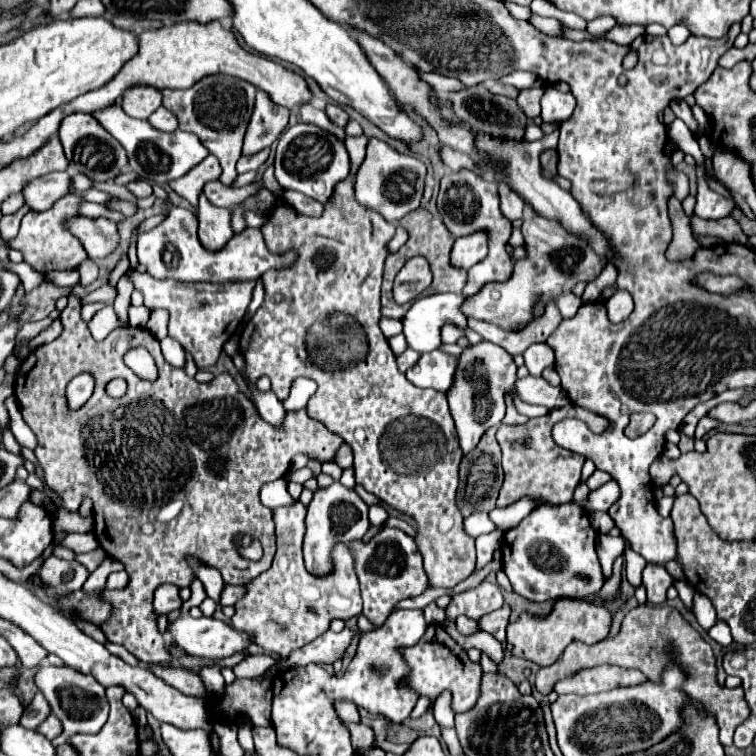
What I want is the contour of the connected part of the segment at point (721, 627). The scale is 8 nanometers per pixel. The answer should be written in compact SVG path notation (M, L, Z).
M717 622L717 624L709 630L709 636L711 636L717 644L721 644L721 646L729 646L729 644L733 642L731 632L729 632L729 626L725 626L725 622Z

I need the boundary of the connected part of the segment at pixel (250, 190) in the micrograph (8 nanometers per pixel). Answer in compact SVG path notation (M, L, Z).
M209 182L209 184L205 184L203 194L207 196L207 200L213 206L221 206L221 208L231 210L231 226L233 226L233 232L239 234L247 228L247 222L245 222L247 210L243 208L243 204L245 204L245 200L257 196L261 188L263 186L259 182L241 186L241 188L231 188L231 186L225 186L221 182Z

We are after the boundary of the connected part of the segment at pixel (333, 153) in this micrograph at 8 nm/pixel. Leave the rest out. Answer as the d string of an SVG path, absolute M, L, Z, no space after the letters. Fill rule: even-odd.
M295 124L281 134L275 150L275 178L283 188L303 192L317 202L325 204L335 186L349 176L349 154L345 150L345 144L333 134L325 134L319 126L309 124Z

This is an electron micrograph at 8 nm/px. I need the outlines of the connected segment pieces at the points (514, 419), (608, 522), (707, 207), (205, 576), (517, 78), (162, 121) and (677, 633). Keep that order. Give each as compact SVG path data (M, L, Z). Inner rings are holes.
M511 394L505 398L505 402L507 402L507 414L505 414L505 418L503 418L503 424L515 426L515 424L525 424L525 422L529 420L527 416L523 416L523 414L519 414L519 412L517 412L517 408L515 408L515 404L513 404Z
M593 512L593 514L591 514L591 522L593 522L593 528L595 528L597 532L601 532L601 534L609 532L609 530L615 526L613 518L611 518L607 512Z
M697 166L697 206L695 206L695 214L699 218L705 220L717 220L717 218L725 218L733 212L735 202L731 198L725 198L717 192L713 192L707 184L705 172L701 166Z
M197 566L197 576L199 576L199 580L203 582L207 596L213 598L215 602L219 602L221 592L223 592L223 588L225 588L225 582L223 582L221 574L217 574L217 570L213 570L213 568Z
M511 72L509 76L505 76L501 82L509 82L513 86L517 86L519 90L523 88L533 88L533 86L543 86L541 78L537 78L535 74L529 74L529 72Z
M165 106L157 108L157 112L151 114L149 122L151 122L151 126L157 128L157 130L177 130L177 126L179 126L177 116L175 116L173 112L169 112Z
M640 605L625 616L623 628L615 638L607 638L605 642L599 642L593 646L585 646L583 642L571 642L565 648L565 654L561 656L561 678L575 674L579 668L615 664L623 668L637 668L653 682L661 682L661 674L671 662L677 662L677 666L685 672L683 690L689 696L701 700L707 706L707 710L715 714L719 730L721 730L719 734L721 744L731 746L735 728L743 724L745 718L749 716L749 708L743 700L743 690L719 686L717 664L715 664L715 654L711 646L699 636L699 632L687 620L683 620L683 616L675 608ZM671 650L677 650L677 658L671 656Z

